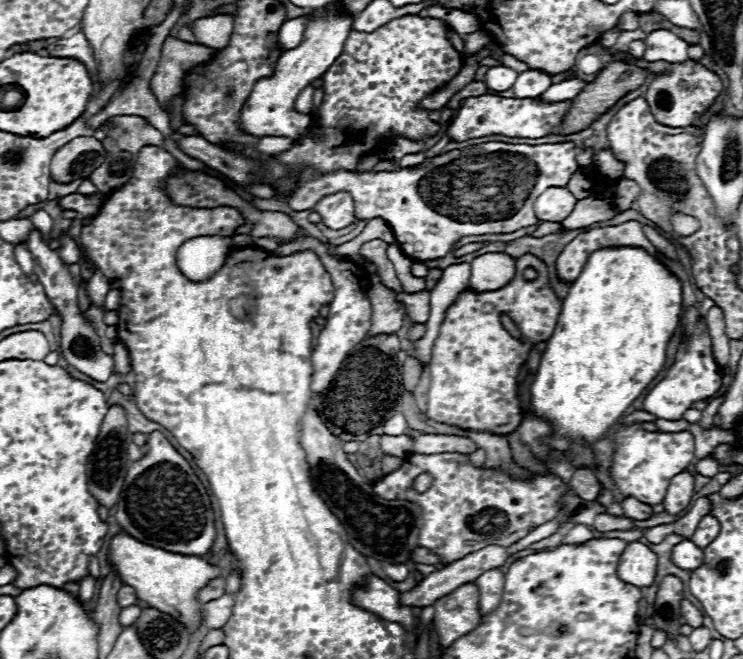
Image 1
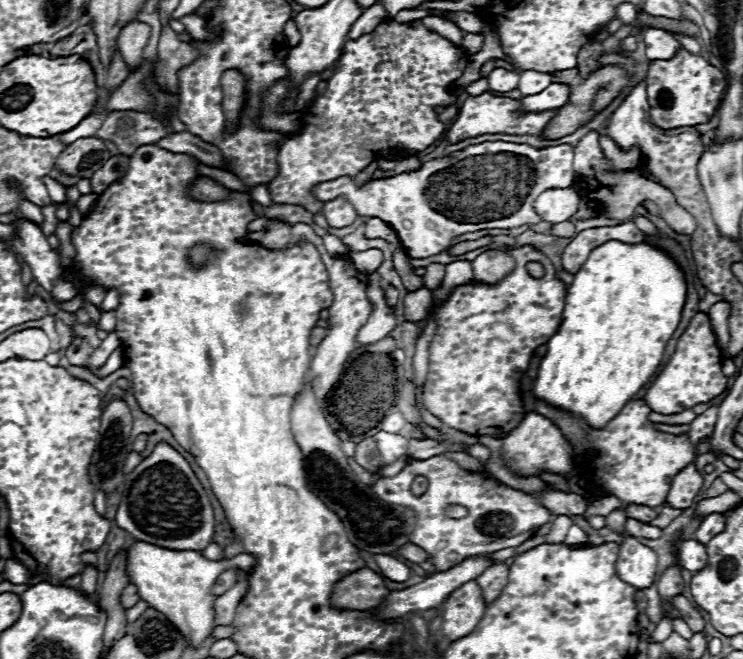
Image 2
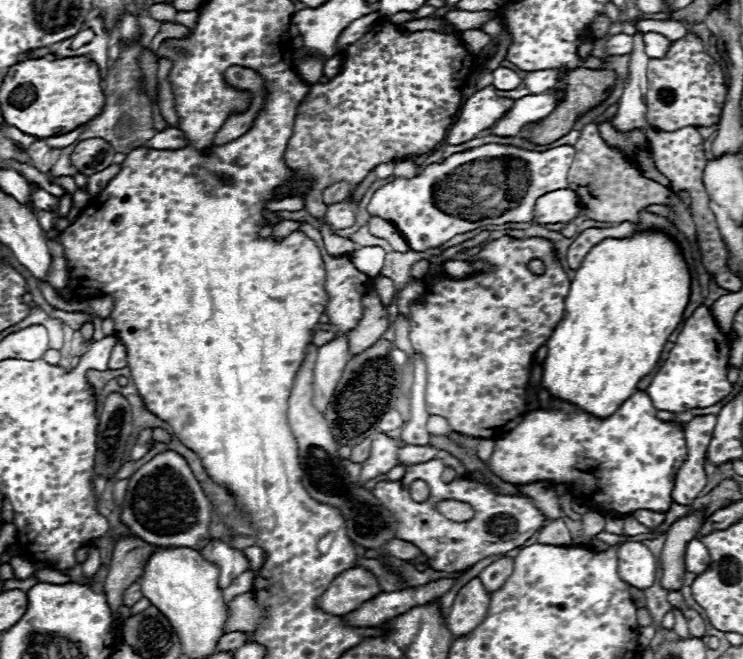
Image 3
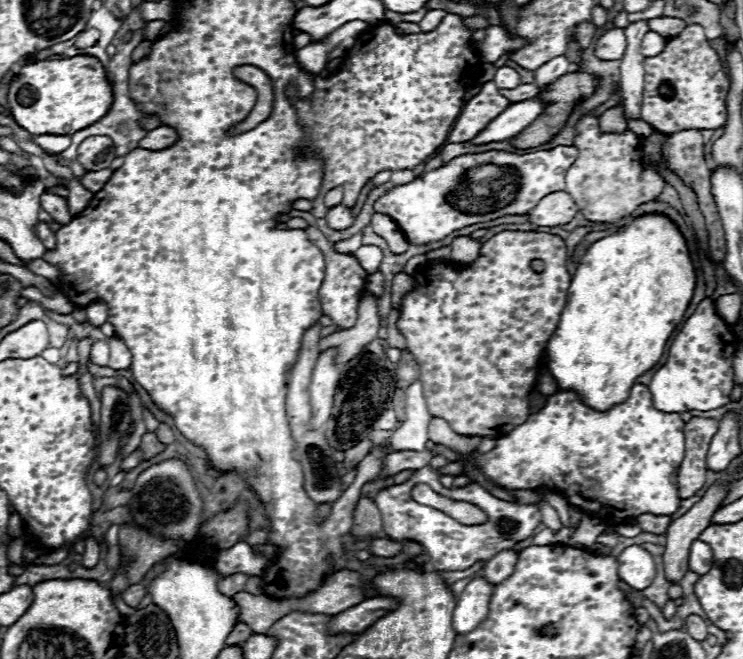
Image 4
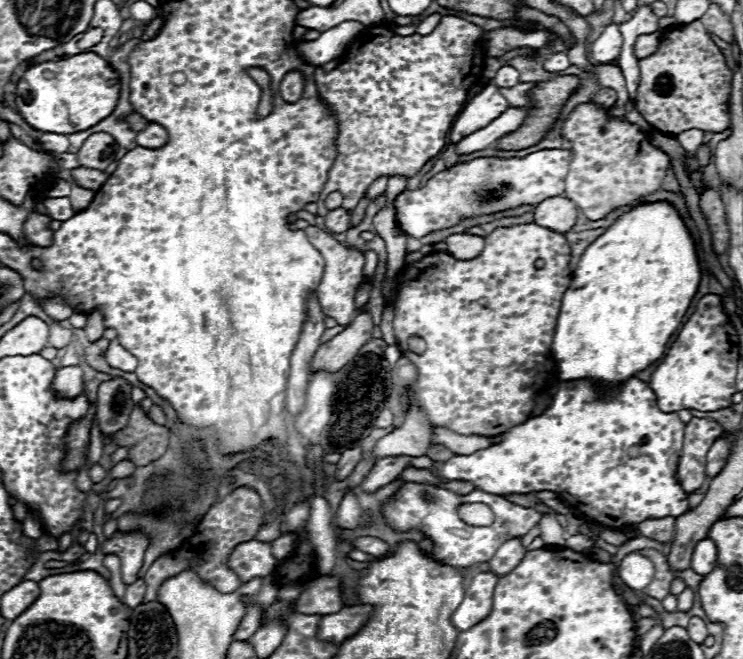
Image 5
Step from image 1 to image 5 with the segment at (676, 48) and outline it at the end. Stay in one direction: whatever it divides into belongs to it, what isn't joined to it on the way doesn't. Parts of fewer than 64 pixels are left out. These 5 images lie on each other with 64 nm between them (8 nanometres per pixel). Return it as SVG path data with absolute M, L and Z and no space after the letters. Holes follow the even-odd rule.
M656 32L656 34L642 34L642 36L636 40L636 44L634 44L634 54L636 54L636 58L644 58L644 56L656 52L656 46L658 46L658 44L660 44L660 32Z

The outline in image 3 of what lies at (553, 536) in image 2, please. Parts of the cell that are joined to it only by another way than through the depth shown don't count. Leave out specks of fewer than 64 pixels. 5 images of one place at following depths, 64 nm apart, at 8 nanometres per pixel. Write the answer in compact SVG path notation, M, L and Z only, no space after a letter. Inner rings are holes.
M562 518L549 522L544 526L538 536L537 542L550 545L569 545L571 536L560 536L565 534L566 524Z

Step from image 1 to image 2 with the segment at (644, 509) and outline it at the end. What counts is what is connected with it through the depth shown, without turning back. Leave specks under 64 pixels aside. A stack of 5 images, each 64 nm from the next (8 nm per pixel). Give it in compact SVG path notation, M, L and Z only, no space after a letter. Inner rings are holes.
M628 506L628 508L626 508L626 514L628 514L630 518L636 518L638 522L648 524L650 520L654 520L654 518L658 516L658 510L652 510L652 508L648 508L648 506Z

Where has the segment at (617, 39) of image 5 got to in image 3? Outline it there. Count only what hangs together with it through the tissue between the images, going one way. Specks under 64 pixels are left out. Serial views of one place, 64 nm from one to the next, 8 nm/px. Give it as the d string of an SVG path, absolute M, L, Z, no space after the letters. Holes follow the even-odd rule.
M616 34L608 38L608 52L610 56L622 56L632 50L632 38L628 34Z

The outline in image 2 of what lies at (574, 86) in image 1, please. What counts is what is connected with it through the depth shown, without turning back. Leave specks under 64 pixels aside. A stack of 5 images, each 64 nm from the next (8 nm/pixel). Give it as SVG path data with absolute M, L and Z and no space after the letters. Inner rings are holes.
M552 84L540 94L520 98L522 112L536 112L538 114L538 112L544 112L544 110L560 108L564 102L568 102L568 96L570 96L568 84Z

